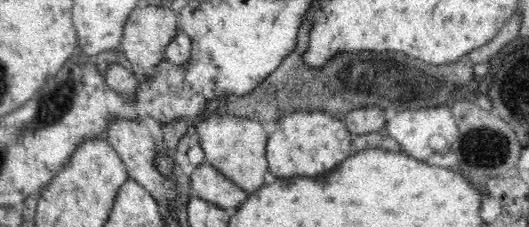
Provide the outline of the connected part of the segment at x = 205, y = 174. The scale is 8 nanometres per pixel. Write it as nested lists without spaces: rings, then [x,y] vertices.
[[[210,164],[198,165],[190,176],[191,188],[198,198],[235,211],[247,198],[244,189]]]

